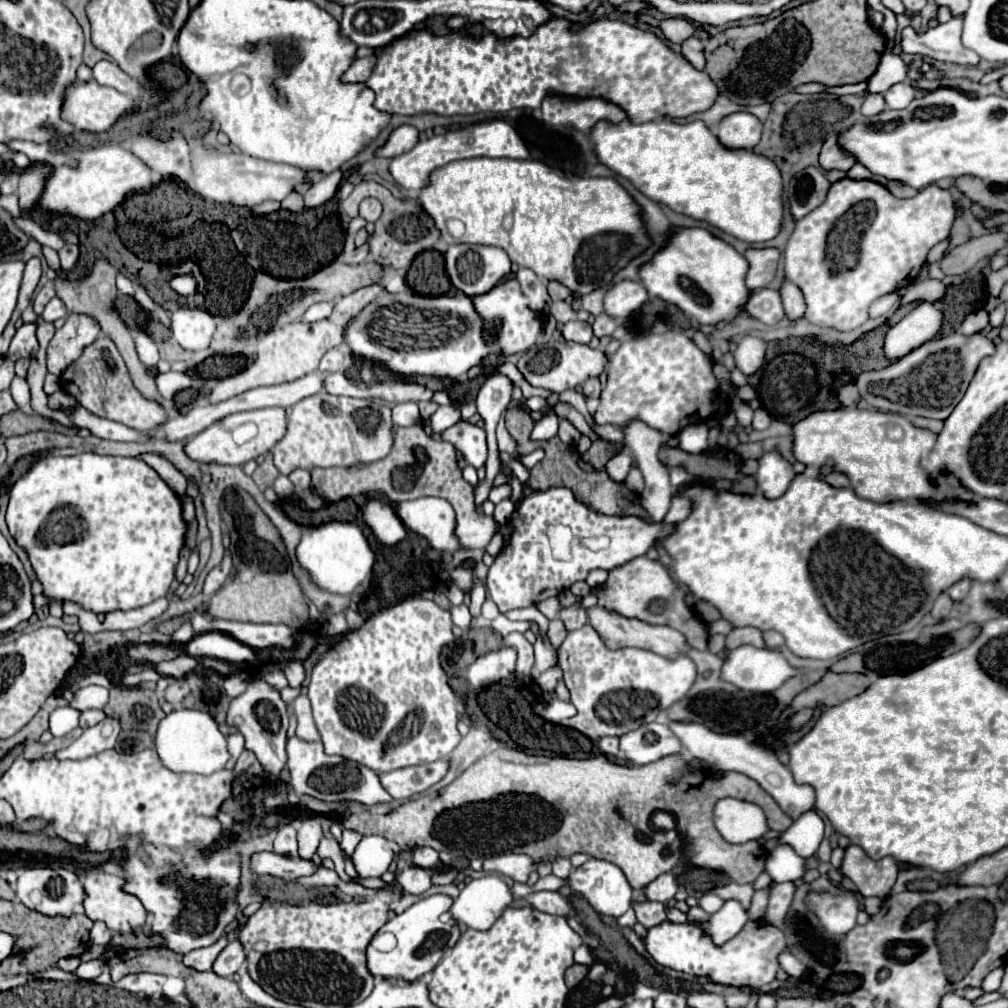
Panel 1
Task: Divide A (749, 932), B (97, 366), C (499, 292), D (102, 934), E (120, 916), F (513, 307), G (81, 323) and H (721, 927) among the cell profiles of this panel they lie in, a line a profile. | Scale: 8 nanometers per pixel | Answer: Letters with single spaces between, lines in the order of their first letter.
A
B
C F
D
E
G
H

